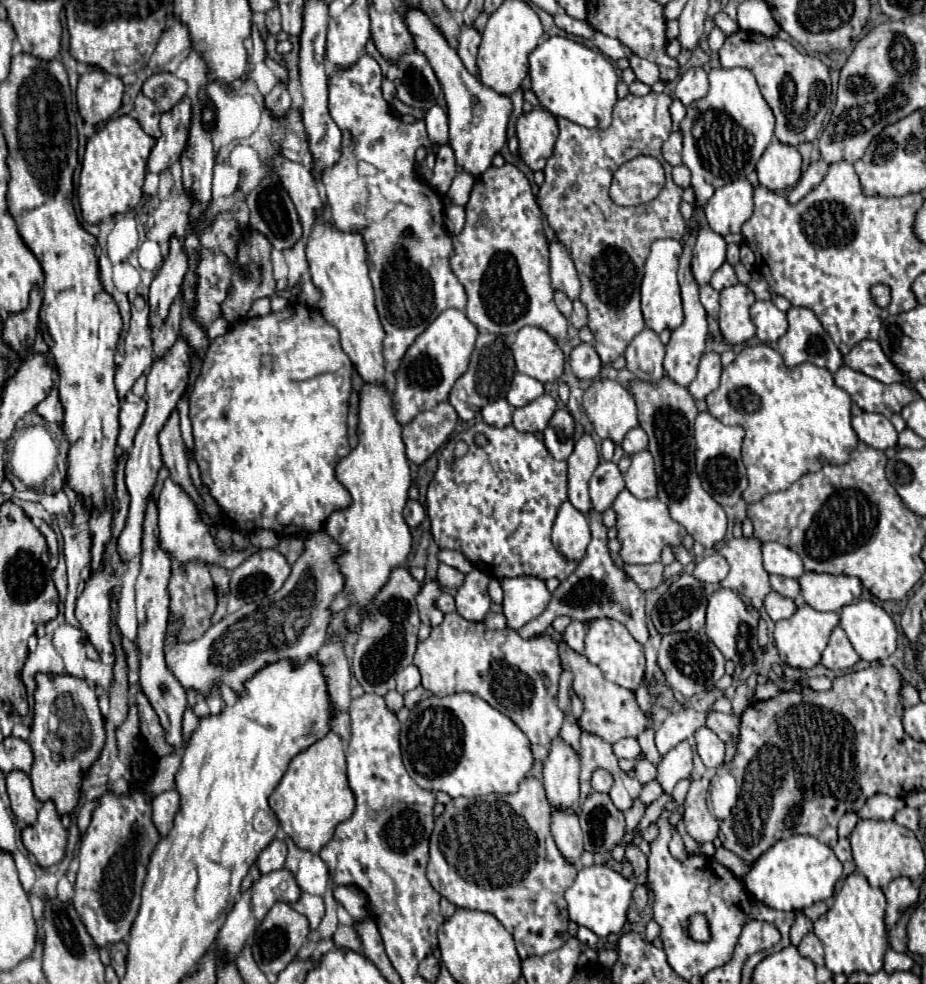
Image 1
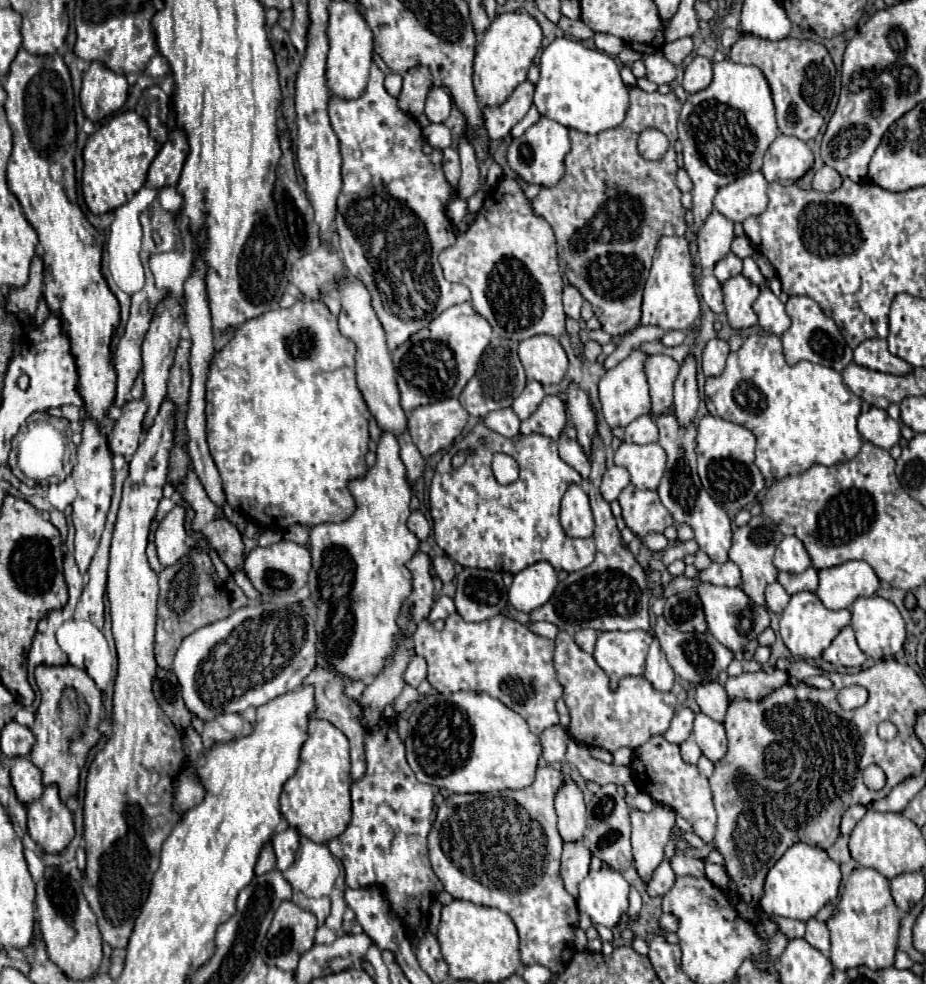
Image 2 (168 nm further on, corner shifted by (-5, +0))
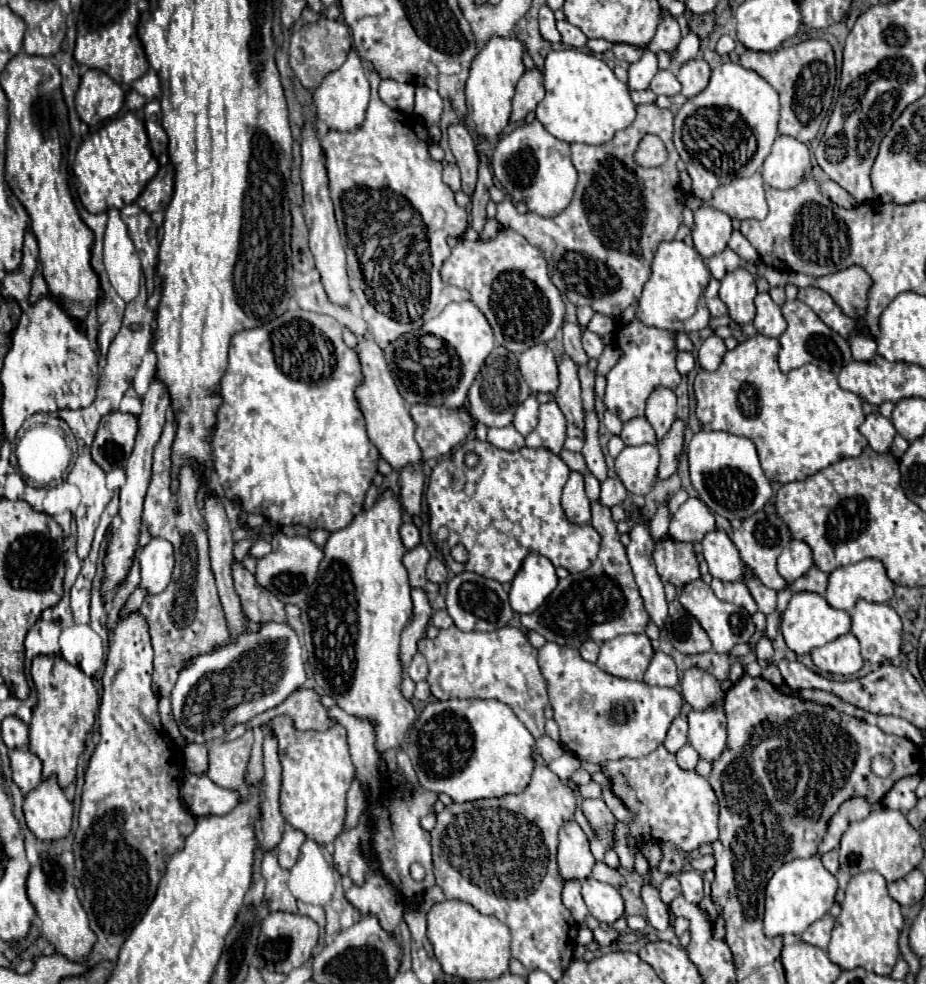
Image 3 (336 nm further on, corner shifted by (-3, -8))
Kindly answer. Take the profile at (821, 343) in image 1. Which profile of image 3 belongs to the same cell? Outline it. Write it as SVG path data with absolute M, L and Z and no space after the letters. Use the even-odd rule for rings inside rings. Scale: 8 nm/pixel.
M794 299L794 301L786 301L782 305L782 315L788 323L788 329L780 335L780 353L778 353L778 363L780 369L784 373L802 367L806 363L812 363L824 371L830 371L834 375L840 373L840 369L844 365L848 365L852 361L850 357L850 345L844 337L840 337L838 333L834 333L828 325L824 325L824 321L820 321L820 317L802 301Z

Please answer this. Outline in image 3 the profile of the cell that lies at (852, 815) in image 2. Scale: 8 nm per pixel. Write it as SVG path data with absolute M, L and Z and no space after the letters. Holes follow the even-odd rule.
M848 799L842 803L842 807L838 809L838 813L832 817L830 825L828 825L828 833L818 849L818 855L824 855L826 851L834 849L840 845L840 837L844 835L844 831L848 829L848 825L852 821L862 821L870 811L878 809L878 805L870 805L868 801L864 799Z

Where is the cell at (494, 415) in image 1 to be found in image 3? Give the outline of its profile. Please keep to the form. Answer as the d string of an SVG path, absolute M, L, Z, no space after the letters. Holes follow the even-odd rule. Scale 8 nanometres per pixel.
M506 425L506 427L492 427L488 429L488 443L492 443L498 449L506 449L506 451L518 451L524 445L524 437L514 429L514 425Z

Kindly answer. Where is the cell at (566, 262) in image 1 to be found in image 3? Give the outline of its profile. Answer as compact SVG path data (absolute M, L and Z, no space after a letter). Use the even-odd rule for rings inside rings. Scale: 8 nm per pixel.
M566 321L562 331L564 331L564 351L566 351L566 355L570 355L576 365L586 365L588 357L582 349L582 343L580 343L580 337L582 337L580 327L576 323Z

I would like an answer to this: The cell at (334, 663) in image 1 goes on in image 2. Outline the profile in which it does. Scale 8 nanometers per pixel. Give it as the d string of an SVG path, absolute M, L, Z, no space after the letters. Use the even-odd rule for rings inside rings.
M314 669L306 681L302 681L302 685L312 685L314 687L314 703L316 703L316 711L310 715L312 719L326 719L332 725L336 725L350 741L350 755L352 755L352 771L350 777L352 781L362 779L362 775L366 773L366 757L364 757L364 735L366 731L362 729L362 725L358 725L358 703L350 697L344 695L344 679L338 677L336 673L330 673L330 669Z

